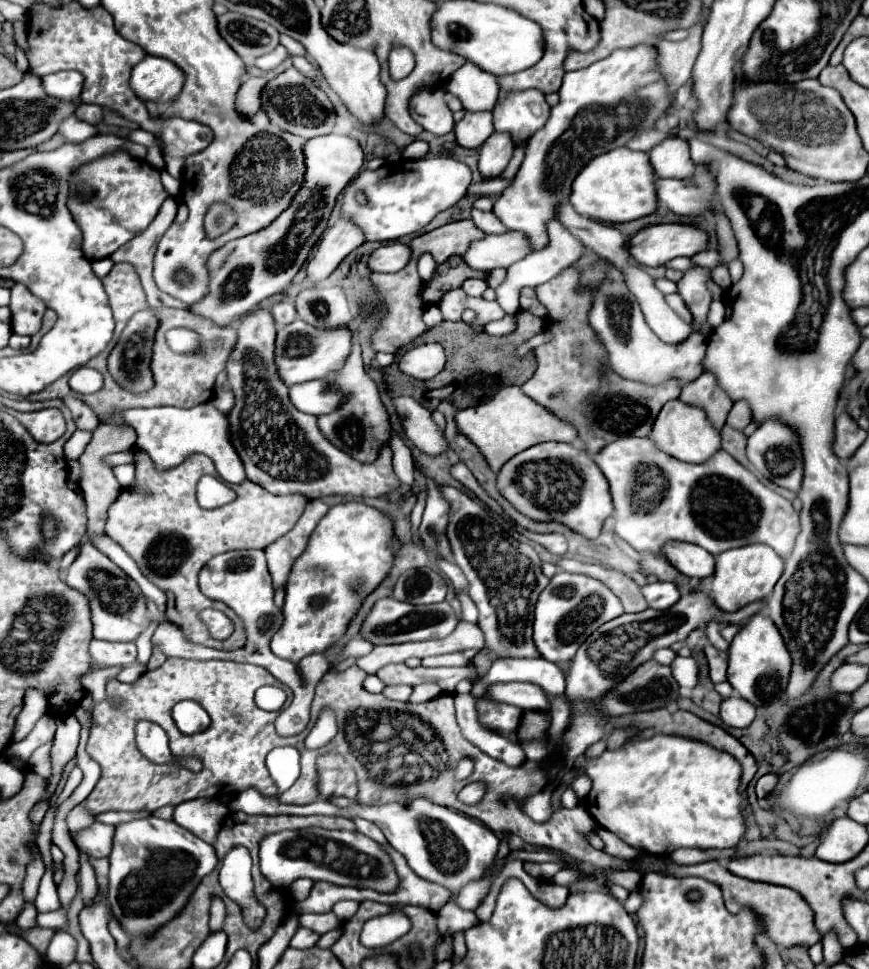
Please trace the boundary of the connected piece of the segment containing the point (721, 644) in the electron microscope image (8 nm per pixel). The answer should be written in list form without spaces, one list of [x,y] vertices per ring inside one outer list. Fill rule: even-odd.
[[[715,620],[707,622],[707,626],[705,626],[705,634],[707,634],[709,642],[711,642],[715,648],[719,648],[719,650],[727,650],[727,648],[729,648],[729,642],[725,642],[723,636],[721,636],[721,628],[723,628],[723,626],[725,626],[723,622],[715,622]]]

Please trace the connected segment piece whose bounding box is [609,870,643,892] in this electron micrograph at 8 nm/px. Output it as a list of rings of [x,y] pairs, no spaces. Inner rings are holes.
[[[629,870],[629,872],[609,872],[609,878],[631,892],[631,890],[635,890],[639,886],[643,876],[639,872],[635,872],[635,870]]]

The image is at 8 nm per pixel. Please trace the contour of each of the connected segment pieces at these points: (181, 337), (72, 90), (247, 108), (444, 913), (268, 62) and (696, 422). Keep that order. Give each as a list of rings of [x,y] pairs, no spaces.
[[[184,328],[169,330],[166,340],[175,352],[194,352],[199,347],[198,334]]]
[[[55,72],[41,78],[49,96],[59,100],[79,100],[83,90],[83,76],[79,72]]]
[[[249,78],[247,82],[241,84],[237,92],[237,102],[235,102],[235,108],[241,116],[249,118],[259,110],[259,96],[265,84],[267,84],[267,78]]]
[[[449,900],[441,910],[439,910],[439,916],[437,916],[437,926],[439,926],[439,932],[443,936],[449,936],[449,934],[455,934],[459,930],[467,930],[471,926],[477,926],[479,920],[473,912],[467,912],[467,910],[461,910],[455,900]]]
[[[277,46],[273,52],[269,52],[267,56],[261,56],[259,60],[255,60],[255,66],[265,70],[265,72],[273,72],[285,58],[289,56],[289,52],[285,50],[285,46]]]
[[[669,400],[651,430],[649,436],[663,452],[683,460],[683,462],[705,462],[709,460],[717,450],[721,450],[721,432],[707,420],[707,414],[703,414],[703,408],[693,404],[683,404],[681,400]]]

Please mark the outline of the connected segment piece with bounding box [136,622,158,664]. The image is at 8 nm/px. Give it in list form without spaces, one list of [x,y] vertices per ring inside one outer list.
[[[151,622],[149,625],[149,628],[139,636],[139,638],[136,640],[136,645],[138,649],[138,662],[147,664],[149,661],[149,658],[152,654],[152,646],[151,646],[151,636],[152,633],[154,633],[154,628],[157,628],[158,623],[157,622]]]

